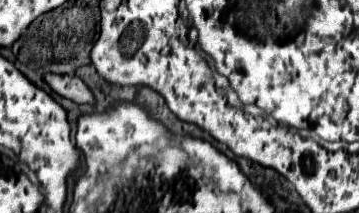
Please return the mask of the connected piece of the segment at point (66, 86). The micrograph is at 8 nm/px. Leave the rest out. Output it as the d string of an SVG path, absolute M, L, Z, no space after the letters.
M45 75L45 81L53 91L57 91L59 95L63 95L75 103L95 105L95 97L93 97L91 89L75 75Z

